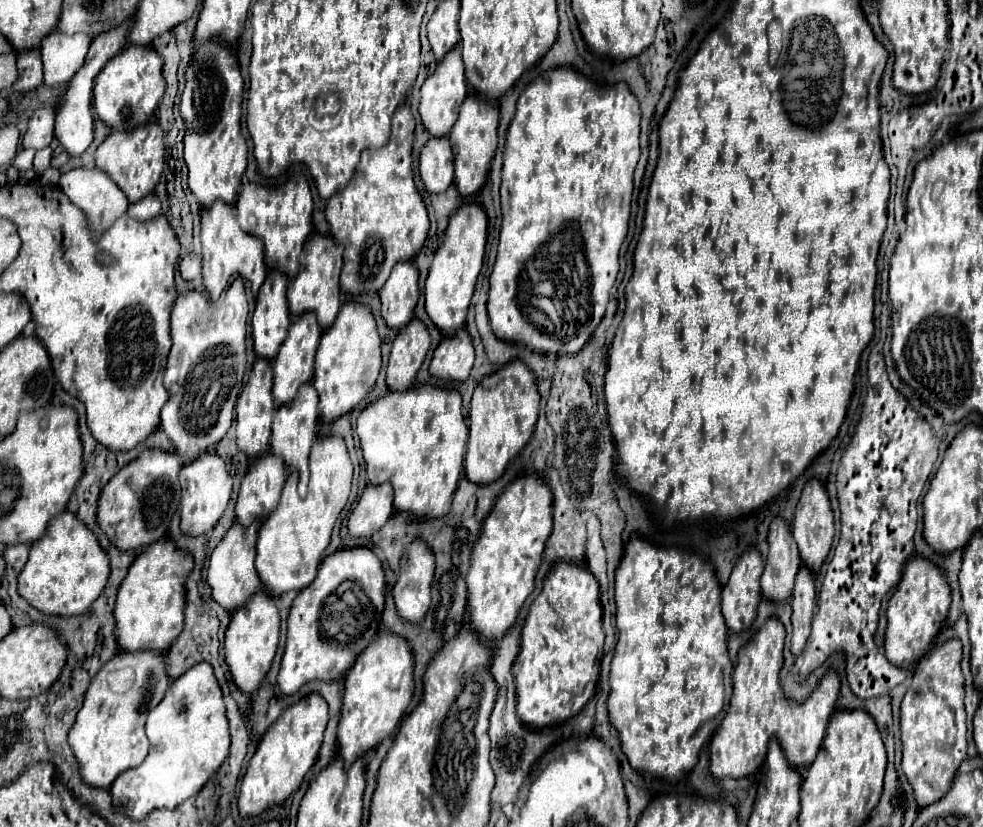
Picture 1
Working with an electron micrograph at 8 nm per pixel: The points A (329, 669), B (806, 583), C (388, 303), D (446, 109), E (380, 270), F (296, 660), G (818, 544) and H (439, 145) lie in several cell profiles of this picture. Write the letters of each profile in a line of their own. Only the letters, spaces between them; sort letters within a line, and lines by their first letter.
A F
B
C
D
E
G
H

